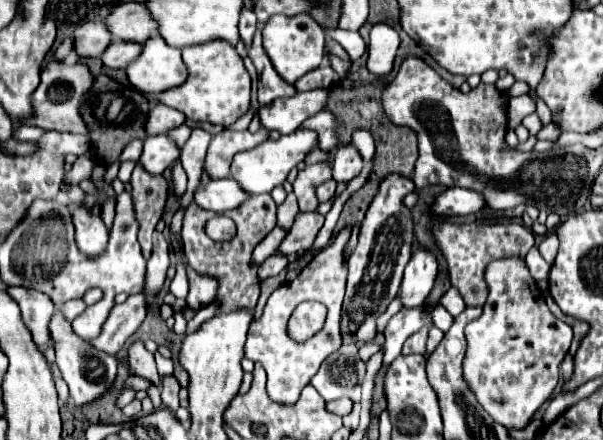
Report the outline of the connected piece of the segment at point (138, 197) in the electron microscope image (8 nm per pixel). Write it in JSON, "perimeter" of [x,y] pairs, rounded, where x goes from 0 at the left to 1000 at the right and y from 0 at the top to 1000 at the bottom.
{"perimeter":[[[227,377],[217,400],[217,445],[224,495],[231,495],[231,555],[245,591],[252,570],[252,530],[260,495],[270,486],[277,450],[277,409],[270,400],[247,400],[234,377]]]}

